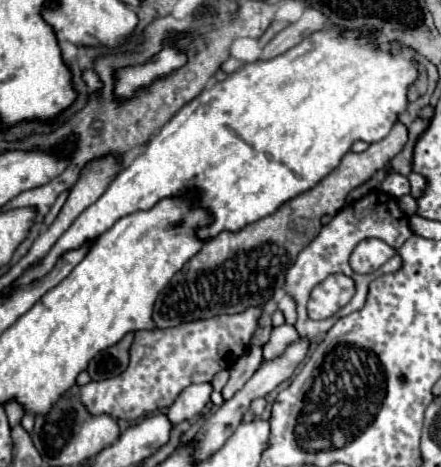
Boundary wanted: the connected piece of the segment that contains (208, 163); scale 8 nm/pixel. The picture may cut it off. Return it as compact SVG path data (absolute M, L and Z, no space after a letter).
M329 26L309 34L301 44L289 48L277 58L245 64L241 70L217 80L209 90L203 90L181 106L177 114L149 140L145 154L135 158L115 176L103 196L75 218L51 252L39 264L31 266L17 284L29 284L45 276L61 254L101 236L119 218L137 210L149 210L161 198L177 196L191 188L199 190L199 206L213 214L213 224L201 228L197 232L199 238L213 238L223 230L237 232L243 226L273 214L289 198L313 188L321 178L335 170L355 140L373 144L389 134L395 120L409 104L409 86L419 78L417 58L417 50L401 42L377 42L371 30L341 30L339 26Z

